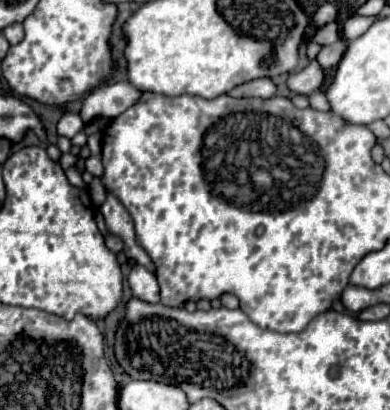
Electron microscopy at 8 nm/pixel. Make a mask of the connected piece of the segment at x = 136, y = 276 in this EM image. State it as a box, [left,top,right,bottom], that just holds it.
[129,264,159,303]

